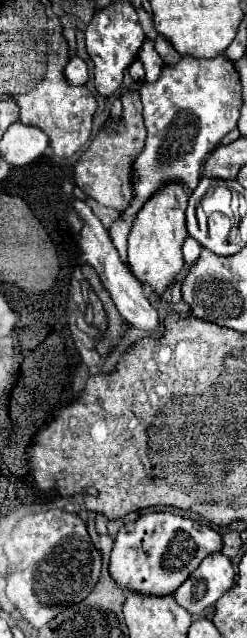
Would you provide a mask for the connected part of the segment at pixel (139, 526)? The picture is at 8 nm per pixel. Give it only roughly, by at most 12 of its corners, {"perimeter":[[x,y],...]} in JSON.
{"perimeter":[[169,512],[125,522],[109,572],[167,596],[223,538]]}

